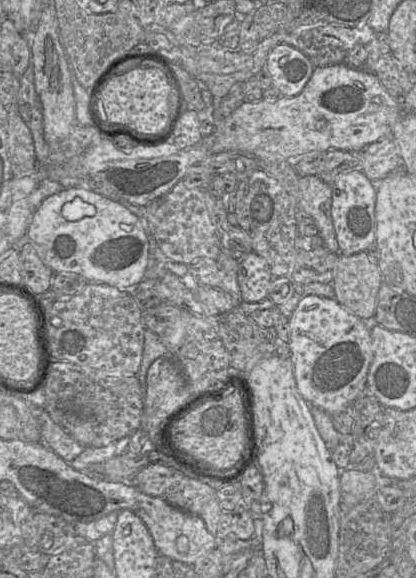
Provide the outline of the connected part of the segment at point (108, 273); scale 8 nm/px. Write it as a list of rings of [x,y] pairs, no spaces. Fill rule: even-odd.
[[[67,188],[46,197],[33,212],[26,235],[38,256],[54,273],[76,273],[90,283],[125,289],[139,284],[148,267],[148,241],[139,219],[123,205],[82,188]]]

